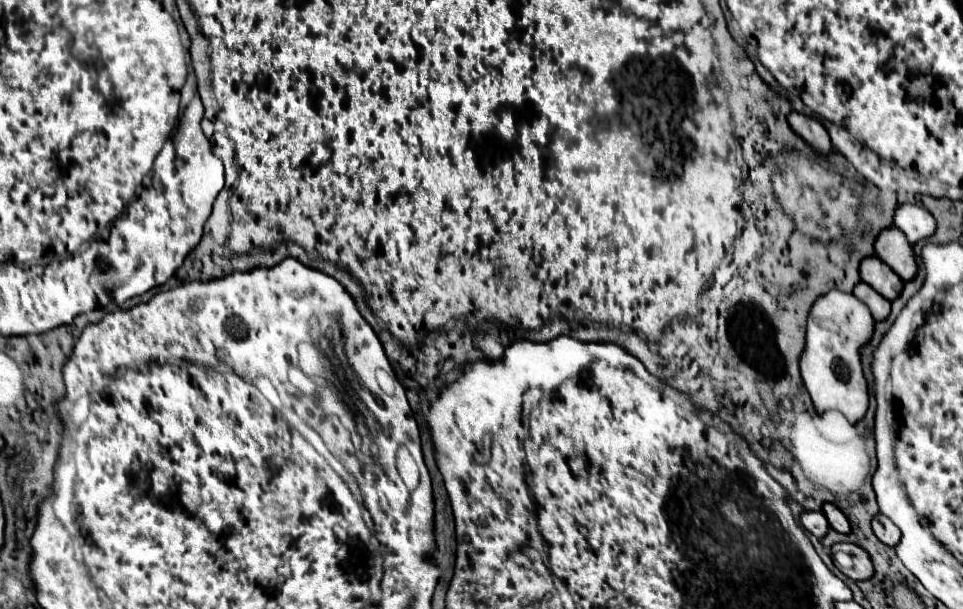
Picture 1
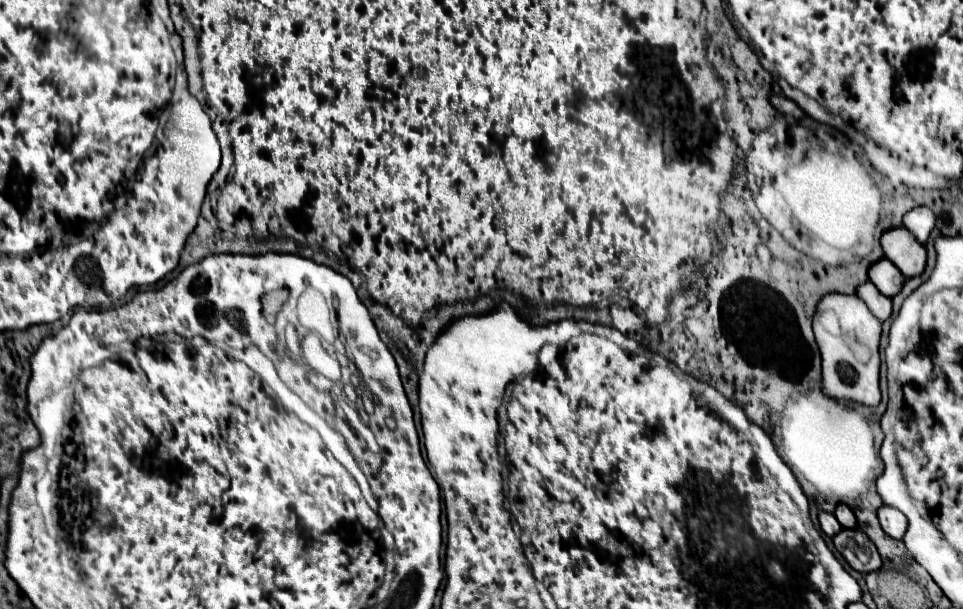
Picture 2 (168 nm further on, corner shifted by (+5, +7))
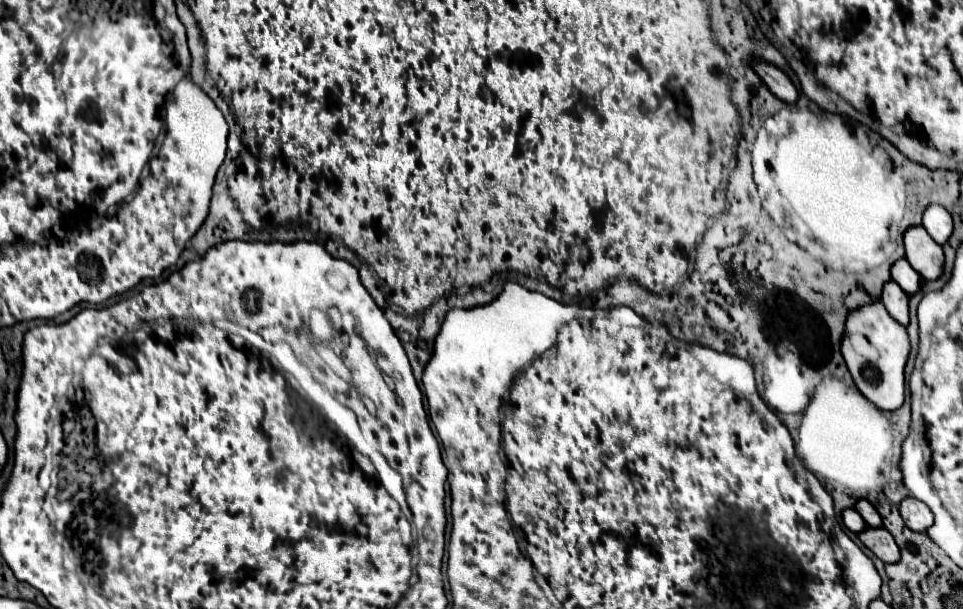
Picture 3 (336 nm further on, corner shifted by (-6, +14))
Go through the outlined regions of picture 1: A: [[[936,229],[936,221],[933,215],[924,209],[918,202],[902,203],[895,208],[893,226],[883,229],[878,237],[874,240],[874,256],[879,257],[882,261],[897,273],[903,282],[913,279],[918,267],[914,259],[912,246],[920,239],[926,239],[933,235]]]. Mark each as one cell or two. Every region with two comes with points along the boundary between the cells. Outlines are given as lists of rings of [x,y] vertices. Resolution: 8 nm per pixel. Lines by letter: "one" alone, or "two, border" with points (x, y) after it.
A: two, border (893, 226), (904, 235), (912, 245)

